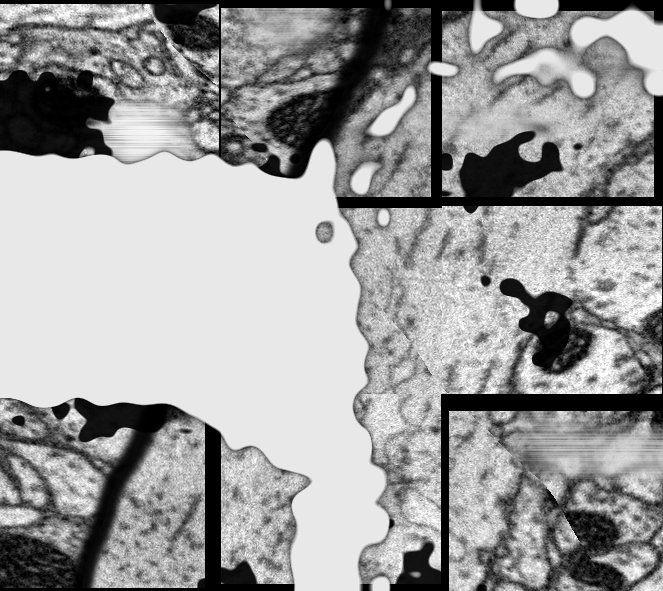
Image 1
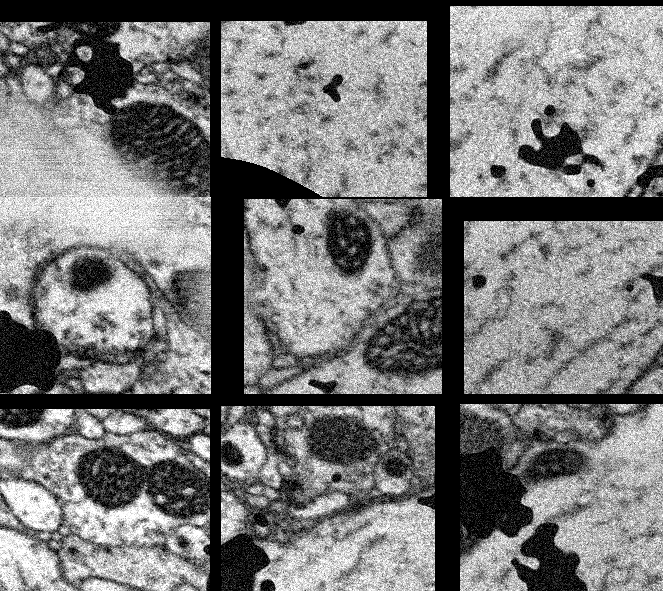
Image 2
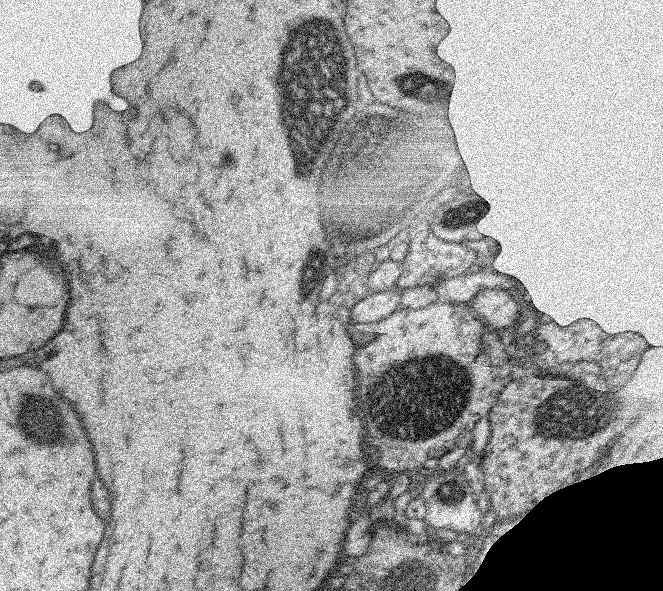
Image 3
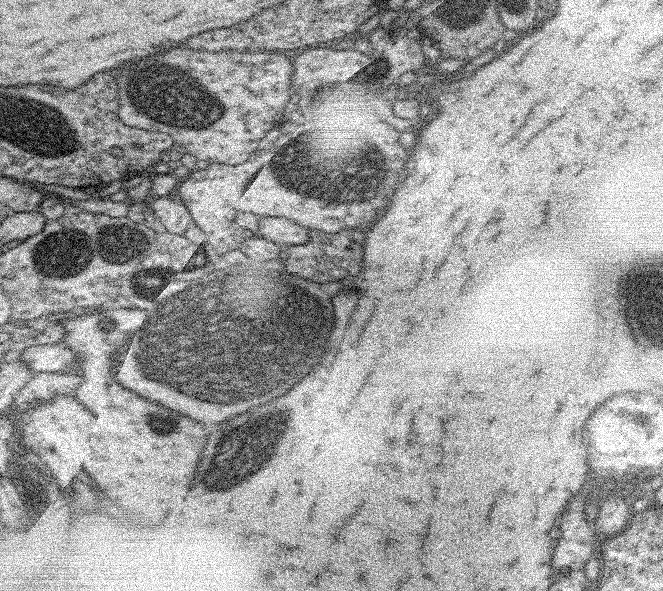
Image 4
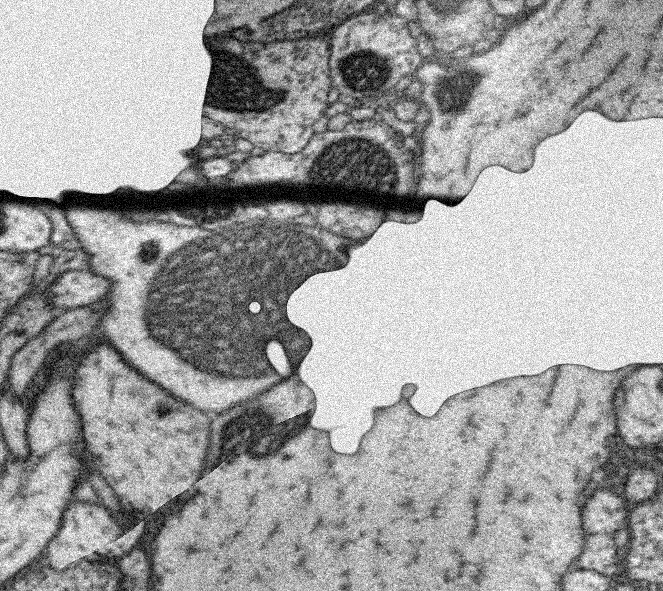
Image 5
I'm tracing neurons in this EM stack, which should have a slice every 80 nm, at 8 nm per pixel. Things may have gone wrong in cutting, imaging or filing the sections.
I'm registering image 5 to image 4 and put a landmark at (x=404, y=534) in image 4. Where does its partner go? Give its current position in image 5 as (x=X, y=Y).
(x=426, y=483)

